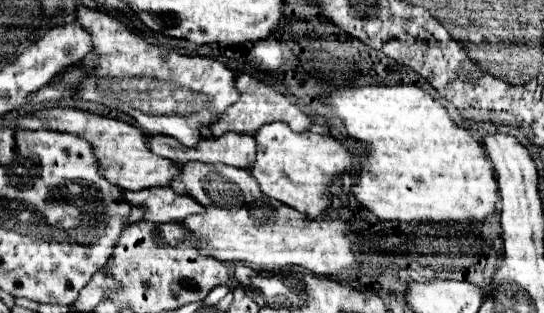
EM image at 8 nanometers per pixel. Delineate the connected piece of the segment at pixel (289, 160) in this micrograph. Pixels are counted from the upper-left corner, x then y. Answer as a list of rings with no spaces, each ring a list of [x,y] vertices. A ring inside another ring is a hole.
[[[266,124],[256,134],[256,158],[248,166],[252,178],[258,182],[262,194],[306,214],[306,218],[320,218],[322,210],[330,206],[330,184],[352,168],[352,152],[338,140],[312,134],[292,132],[288,124]]]

